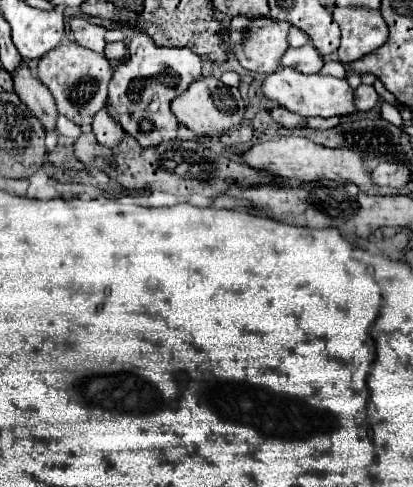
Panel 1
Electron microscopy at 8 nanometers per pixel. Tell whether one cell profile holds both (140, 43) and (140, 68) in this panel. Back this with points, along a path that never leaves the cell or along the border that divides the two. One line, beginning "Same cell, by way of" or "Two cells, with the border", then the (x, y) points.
Same cell, by way of (152, 57)

